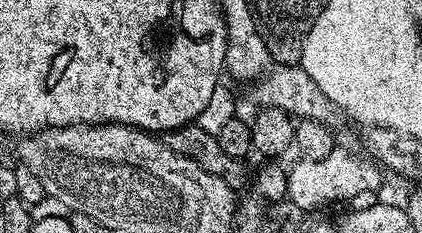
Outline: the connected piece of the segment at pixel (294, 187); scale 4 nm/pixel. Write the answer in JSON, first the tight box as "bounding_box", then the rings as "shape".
{"bounding_box":[287,147,382,212],"shape":[[[336,147],[327,159],[304,160],[299,158],[288,169],[288,193],[287,200],[296,203],[303,212],[330,203],[340,201],[354,201],[362,193],[379,192],[382,183],[381,168],[375,162],[360,159],[350,152]]]}

